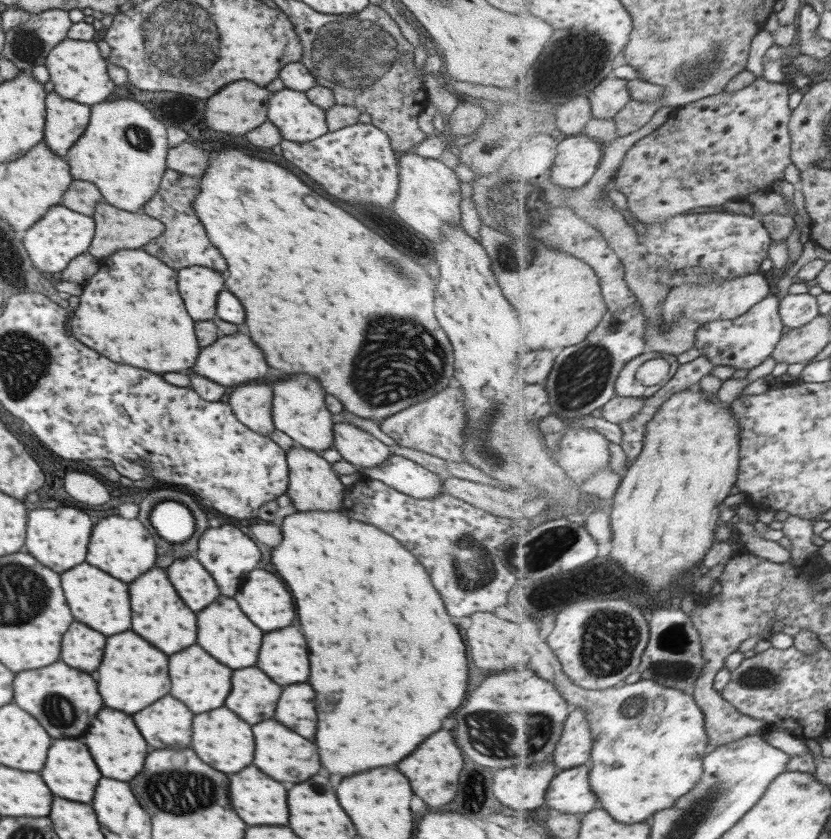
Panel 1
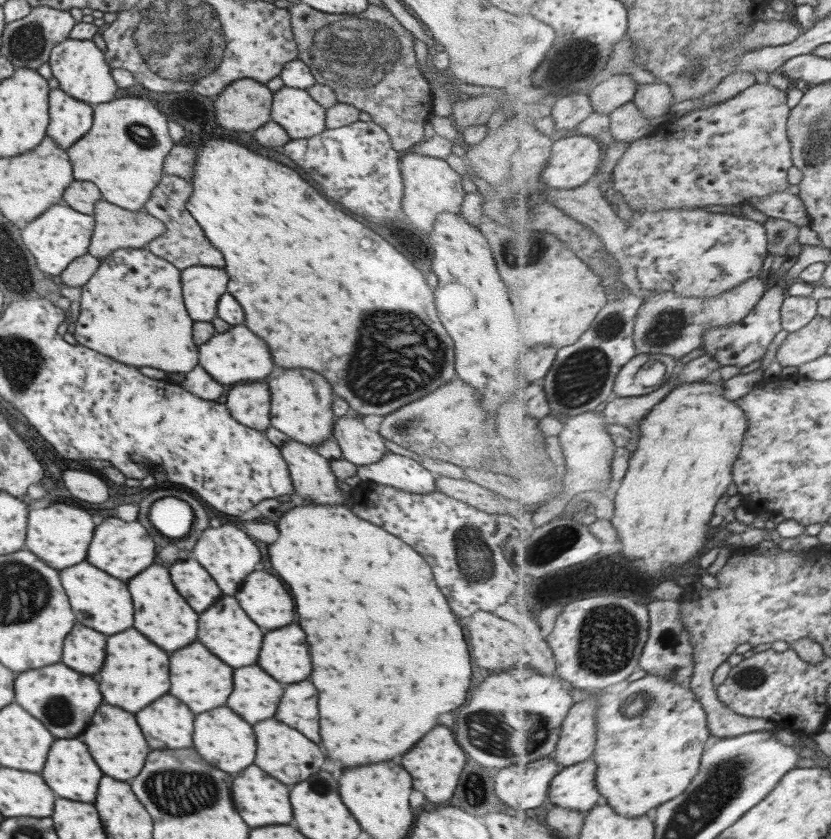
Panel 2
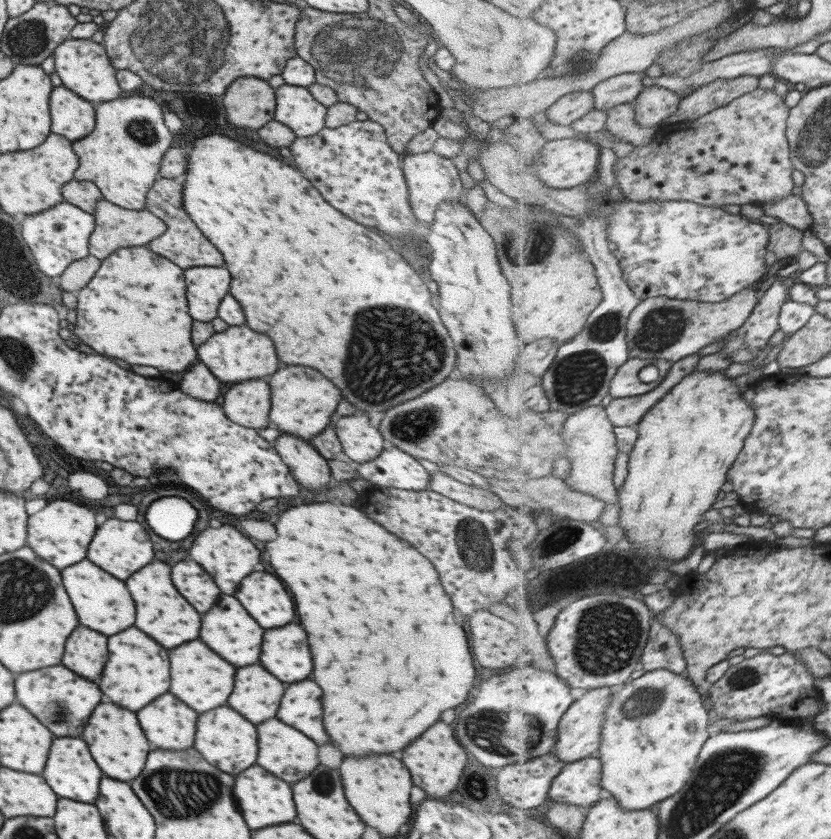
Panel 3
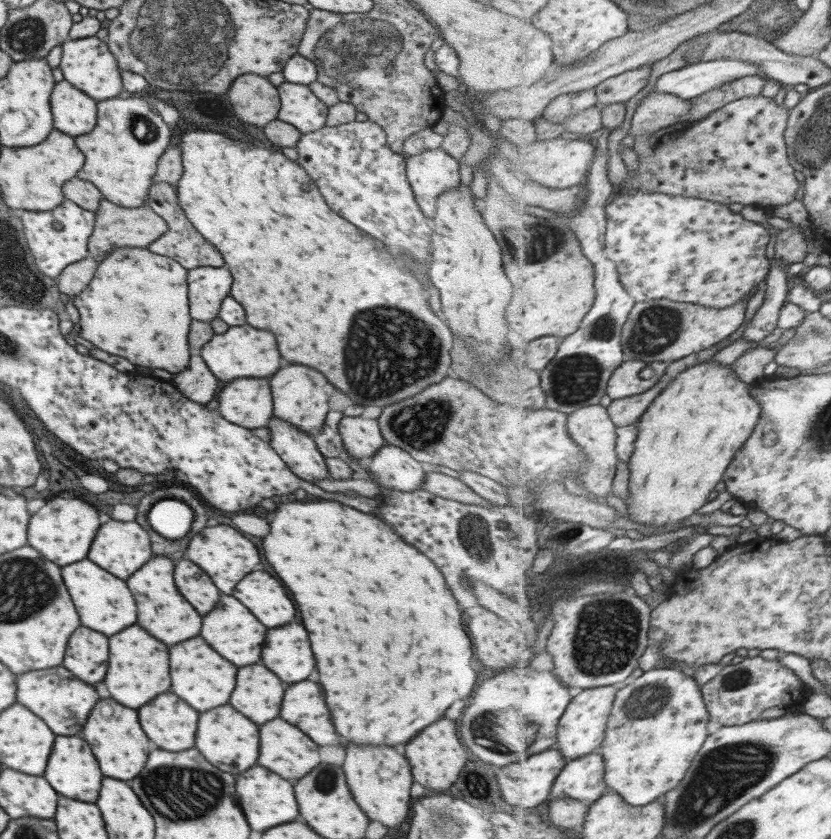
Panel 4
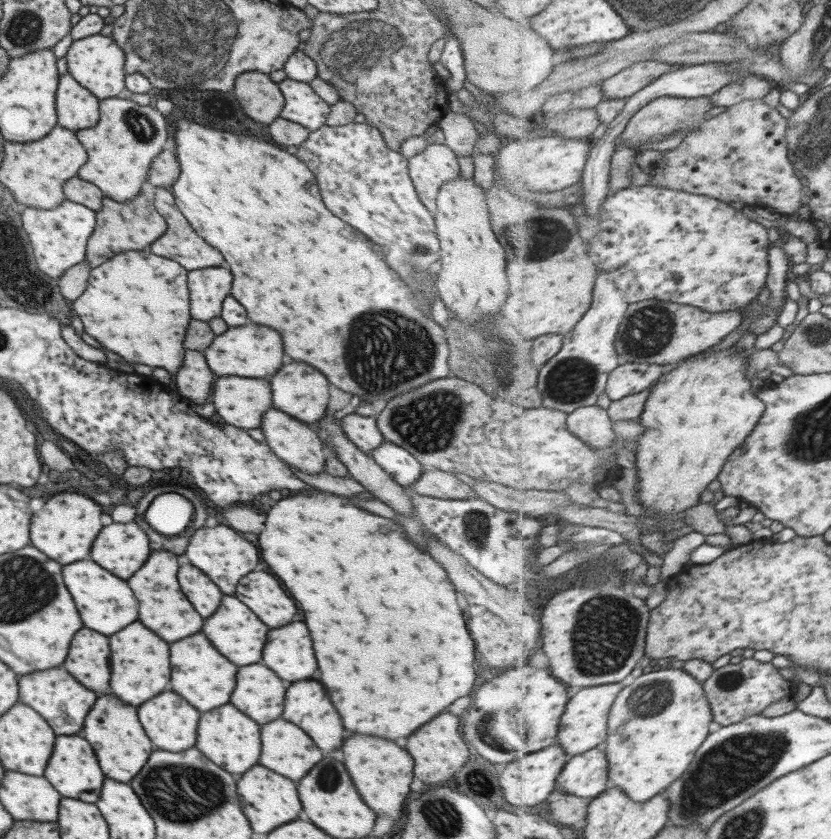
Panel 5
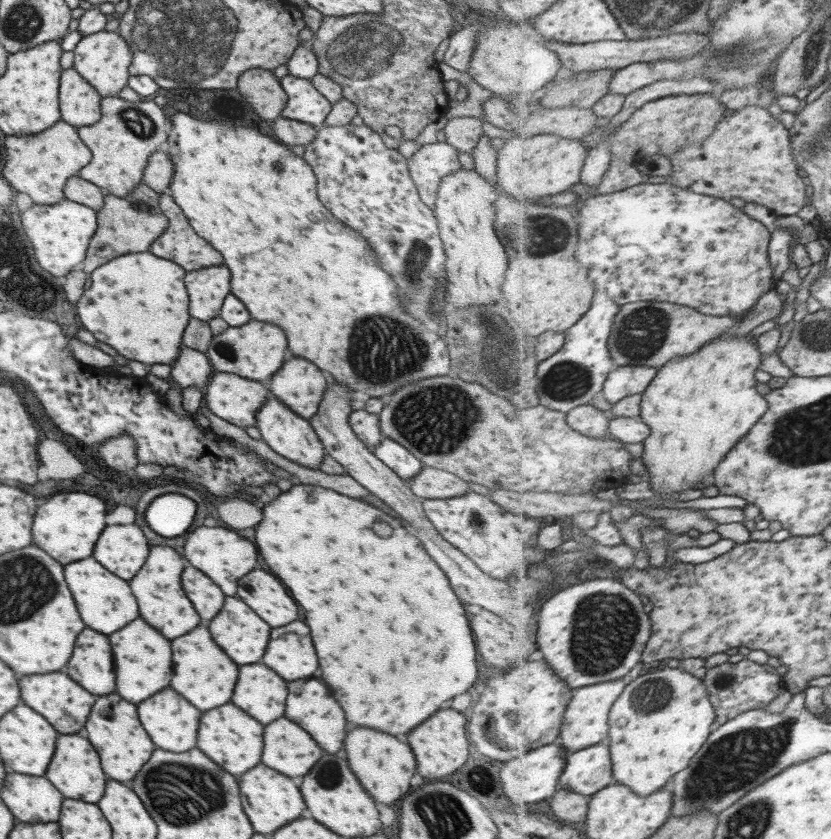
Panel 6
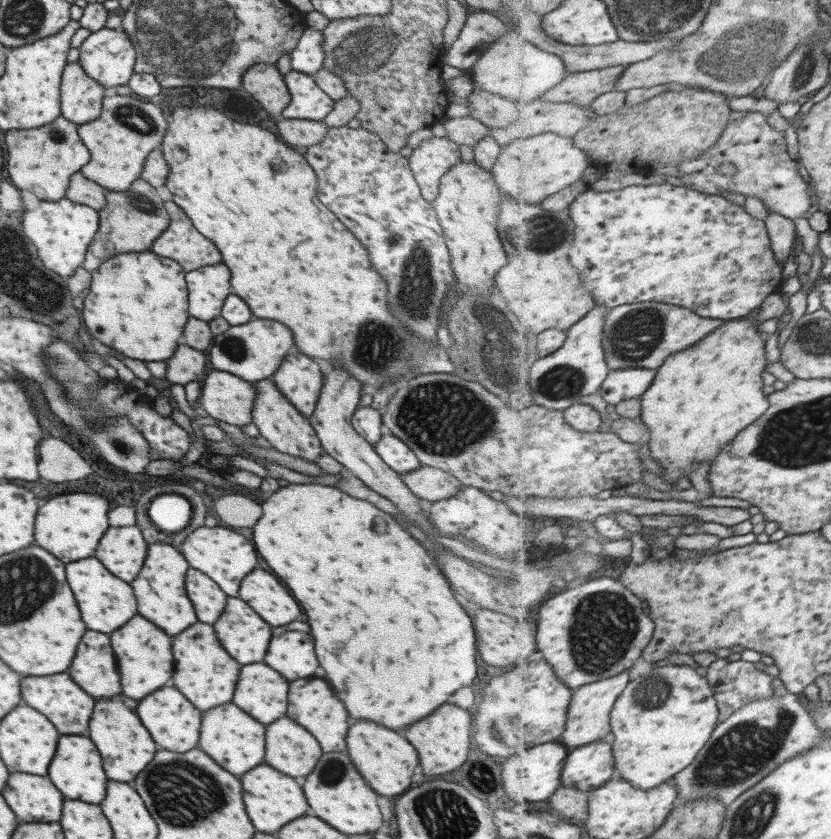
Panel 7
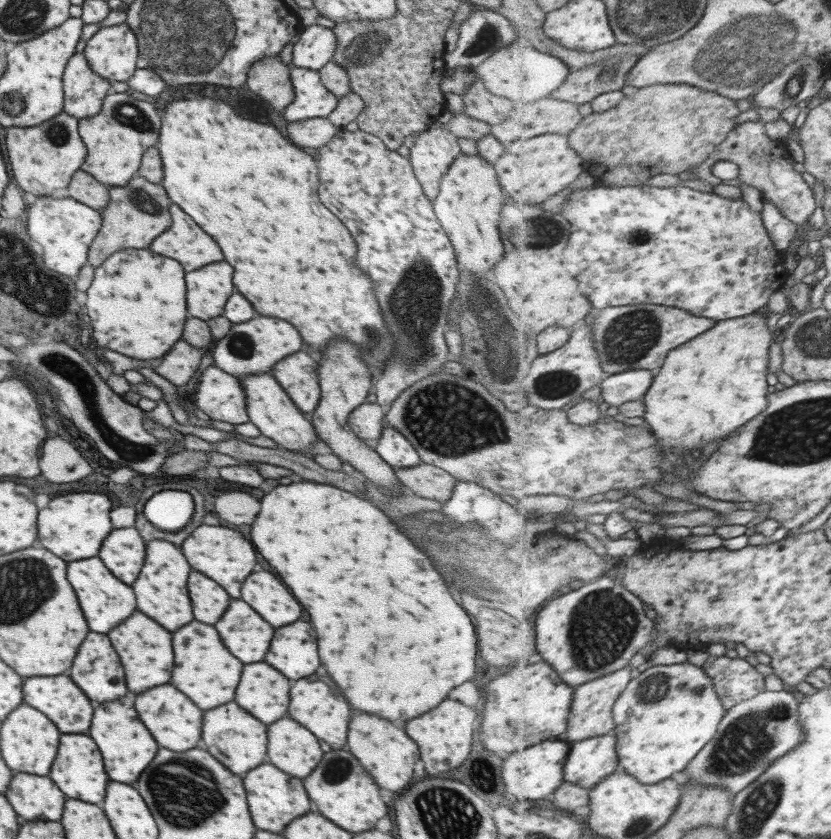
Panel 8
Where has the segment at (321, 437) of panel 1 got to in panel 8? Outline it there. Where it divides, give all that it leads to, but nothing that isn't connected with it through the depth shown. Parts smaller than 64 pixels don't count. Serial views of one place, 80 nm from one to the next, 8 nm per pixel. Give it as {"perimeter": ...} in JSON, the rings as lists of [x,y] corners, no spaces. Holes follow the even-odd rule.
{"perimeter":[[[295,352],[272,366],[270,374],[301,412],[311,412],[320,397],[316,370],[318,364],[305,352]]]}

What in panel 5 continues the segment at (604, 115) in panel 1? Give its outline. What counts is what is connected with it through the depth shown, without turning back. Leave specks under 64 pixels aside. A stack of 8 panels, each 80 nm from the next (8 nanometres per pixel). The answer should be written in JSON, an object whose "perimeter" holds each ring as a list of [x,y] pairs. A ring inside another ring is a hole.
{"perimeter":[[[656,59],[643,60],[603,81],[602,92],[607,99],[626,100],[654,80],[673,71],[670,63],[659,63]]]}

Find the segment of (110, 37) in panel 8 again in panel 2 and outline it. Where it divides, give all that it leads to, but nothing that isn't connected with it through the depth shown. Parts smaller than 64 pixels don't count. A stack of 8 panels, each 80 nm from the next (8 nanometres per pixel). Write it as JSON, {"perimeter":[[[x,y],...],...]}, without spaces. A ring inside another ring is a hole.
{"perimeter":[[[63,40],[50,51],[46,62],[52,77],[58,82],[58,88],[70,97],[90,106],[115,98],[117,87],[110,73],[111,68],[105,62],[104,53],[91,40]]]}

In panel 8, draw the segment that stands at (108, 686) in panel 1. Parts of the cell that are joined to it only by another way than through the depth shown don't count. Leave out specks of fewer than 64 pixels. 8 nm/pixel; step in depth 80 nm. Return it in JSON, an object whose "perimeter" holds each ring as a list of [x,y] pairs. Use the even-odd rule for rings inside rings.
{"perimeter":[[[135,610],[129,618],[125,618],[125,622],[121,622],[121,626],[109,630],[107,636],[125,670],[125,684],[129,692],[139,694],[153,686],[169,682],[169,674],[173,668],[173,656],[171,656],[173,650],[171,650],[171,634],[165,628],[157,626],[145,614]]]}

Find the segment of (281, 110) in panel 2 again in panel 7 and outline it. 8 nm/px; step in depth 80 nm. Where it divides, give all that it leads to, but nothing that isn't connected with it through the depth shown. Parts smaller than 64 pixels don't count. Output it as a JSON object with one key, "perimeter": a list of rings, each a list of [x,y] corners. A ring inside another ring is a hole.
{"perimeter":[[[291,69],[283,78],[290,101],[280,113],[281,118],[322,121],[332,110],[334,100],[315,84],[313,75]]]}

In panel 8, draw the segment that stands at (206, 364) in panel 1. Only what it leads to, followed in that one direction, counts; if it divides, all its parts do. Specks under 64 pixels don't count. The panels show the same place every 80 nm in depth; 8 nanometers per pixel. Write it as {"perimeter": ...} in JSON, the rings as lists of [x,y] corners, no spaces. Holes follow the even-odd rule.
{"perimeter":[[[253,318],[245,322],[232,323],[223,338],[217,339],[213,348],[213,365],[232,374],[237,378],[246,377],[251,374],[270,372],[273,364],[301,348],[301,338],[289,322],[279,318]]]}

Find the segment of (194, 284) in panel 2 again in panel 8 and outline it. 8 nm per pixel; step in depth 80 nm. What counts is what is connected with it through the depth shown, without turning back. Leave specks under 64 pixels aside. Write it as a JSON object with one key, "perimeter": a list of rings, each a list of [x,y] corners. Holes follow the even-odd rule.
{"perimeter":[[[223,260],[187,272],[185,274],[187,314],[204,321],[221,315],[225,300],[229,298],[229,294],[233,294],[231,274],[233,268]]]}

